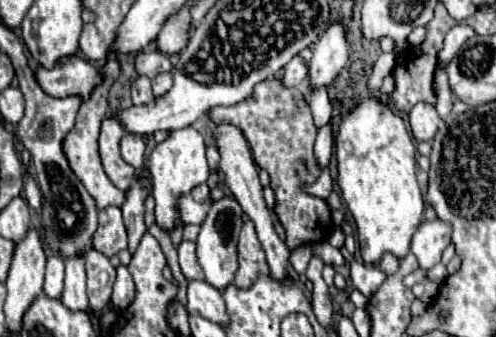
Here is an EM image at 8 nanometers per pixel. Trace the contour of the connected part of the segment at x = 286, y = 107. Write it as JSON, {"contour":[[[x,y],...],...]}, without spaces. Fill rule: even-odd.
{"contour":[[[270,78],[270,80],[264,80],[262,84],[256,84],[254,92],[246,100],[242,100],[240,104],[234,104],[234,106],[228,106],[228,108],[212,108],[208,112],[208,118],[214,124],[232,124],[238,130],[242,130],[244,138],[250,144],[254,162],[270,174],[270,186],[272,186],[276,198],[274,212],[284,226],[285,242],[288,248],[296,250],[302,244],[316,244],[316,242],[328,240],[334,226],[332,226],[332,212],[326,212],[326,200],[310,196],[300,188],[302,184],[312,184],[320,176],[320,166],[318,166],[318,162],[314,158],[314,152],[312,152],[318,128],[314,126],[312,112],[310,112],[310,106],[308,106],[308,100],[306,100],[304,92],[300,92],[300,88],[286,88],[280,78]],[[302,158],[308,162],[308,166],[300,164]]]}

